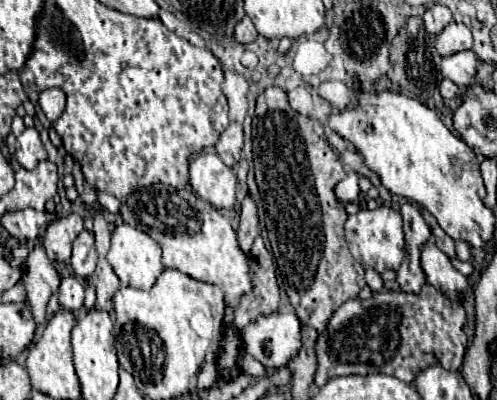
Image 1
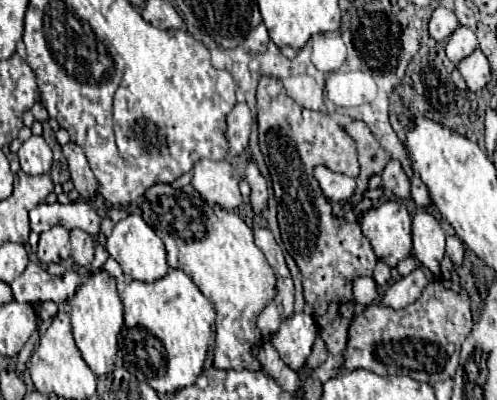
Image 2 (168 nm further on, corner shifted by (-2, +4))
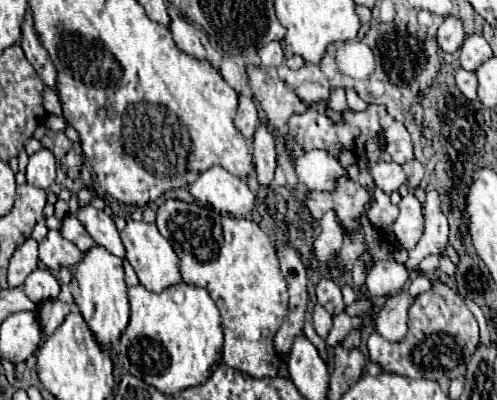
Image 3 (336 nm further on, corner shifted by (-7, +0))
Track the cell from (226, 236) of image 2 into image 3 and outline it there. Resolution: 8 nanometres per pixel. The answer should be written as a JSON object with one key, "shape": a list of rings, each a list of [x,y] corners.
{"shape":[[[167,199],[159,205],[157,229],[177,253],[183,281],[207,289],[207,293],[219,307],[225,333],[223,363],[249,377],[277,377],[281,359],[279,355],[275,355],[273,335],[283,321],[283,315],[287,313],[287,281],[283,279],[275,255],[275,245],[269,241],[269,237],[259,229],[255,221],[249,221],[245,217],[223,217],[207,205],[185,203],[179,199]]]}

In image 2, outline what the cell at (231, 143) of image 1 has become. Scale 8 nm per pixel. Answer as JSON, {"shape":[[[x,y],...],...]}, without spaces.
{"shape":[[[236,103],[228,115],[228,143],[230,155],[240,155],[248,147],[248,135],[252,129],[252,115],[246,103]]]}

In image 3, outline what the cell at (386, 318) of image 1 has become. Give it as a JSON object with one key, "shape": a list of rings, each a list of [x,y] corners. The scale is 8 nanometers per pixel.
{"shape":[[[435,281],[433,289],[417,295],[413,307],[409,308],[408,318],[409,331],[403,341],[391,343],[383,339],[377,331],[369,335],[369,359],[377,363],[383,371],[403,377],[423,377],[431,381],[441,381],[443,377],[453,381],[463,377],[467,359],[479,345],[479,327],[459,293],[449,285]]]}

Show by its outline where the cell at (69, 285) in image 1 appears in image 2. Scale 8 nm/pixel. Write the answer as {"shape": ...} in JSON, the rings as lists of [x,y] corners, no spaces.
{"shape":[[[28,263],[24,273],[16,277],[10,287],[14,291],[14,299],[18,303],[30,303],[38,305],[42,301],[56,301],[64,303],[68,297],[72,297],[82,283],[80,275],[74,271],[64,273],[62,277],[54,277],[40,263]]]}

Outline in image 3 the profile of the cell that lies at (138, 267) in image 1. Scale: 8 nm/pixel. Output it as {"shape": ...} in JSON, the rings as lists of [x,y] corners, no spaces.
{"shape":[[[127,221],[127,227],[121,231],[121,241],[125,245],[125,259],[135,269],[141,285],[153,293],[159,293],[167,289],[169,285],[175,285],[181,281],[179,275],[179,259],[173,251],[173,247],[159,235],[155,223],[145,221]]]}

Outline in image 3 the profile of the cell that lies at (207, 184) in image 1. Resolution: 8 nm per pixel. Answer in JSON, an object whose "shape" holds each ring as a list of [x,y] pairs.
{"shape":[[[217,165],[207,169],[189,187],[189,191],[197,201],[209,203],[215,211],[229,213],[235,217],[251,213],[255,203],[255,195],[249,191],[247,183]]]}

